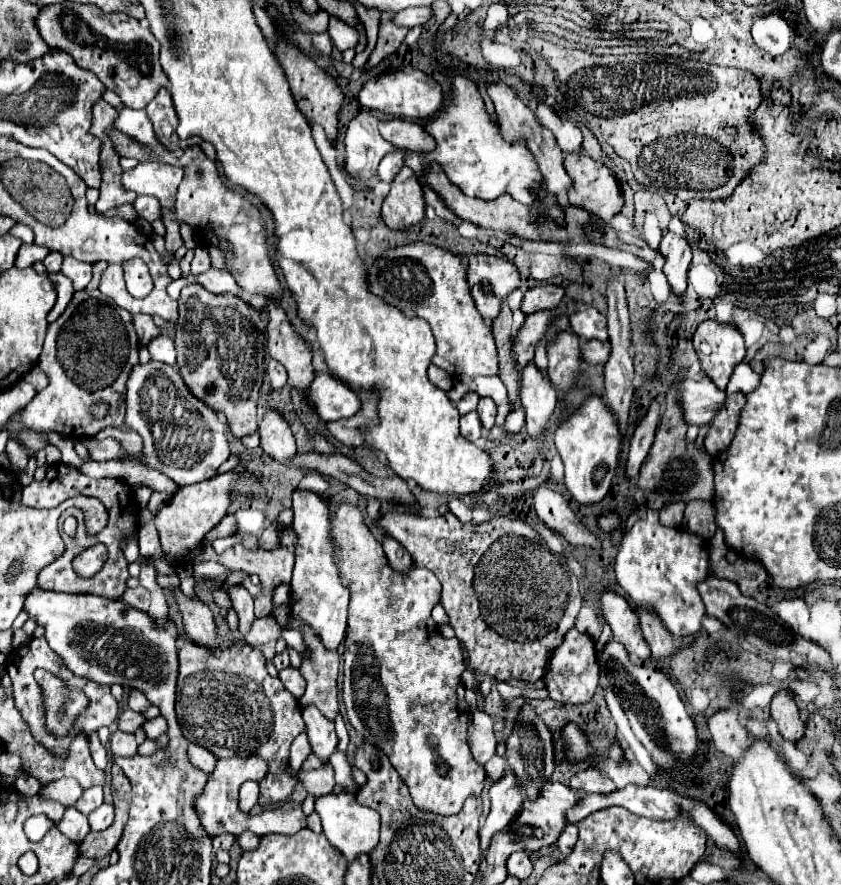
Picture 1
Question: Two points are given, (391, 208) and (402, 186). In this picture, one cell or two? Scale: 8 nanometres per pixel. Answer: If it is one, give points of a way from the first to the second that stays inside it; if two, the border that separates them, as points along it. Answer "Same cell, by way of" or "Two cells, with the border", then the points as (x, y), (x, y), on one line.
Same cell, by way of (395, 198)

